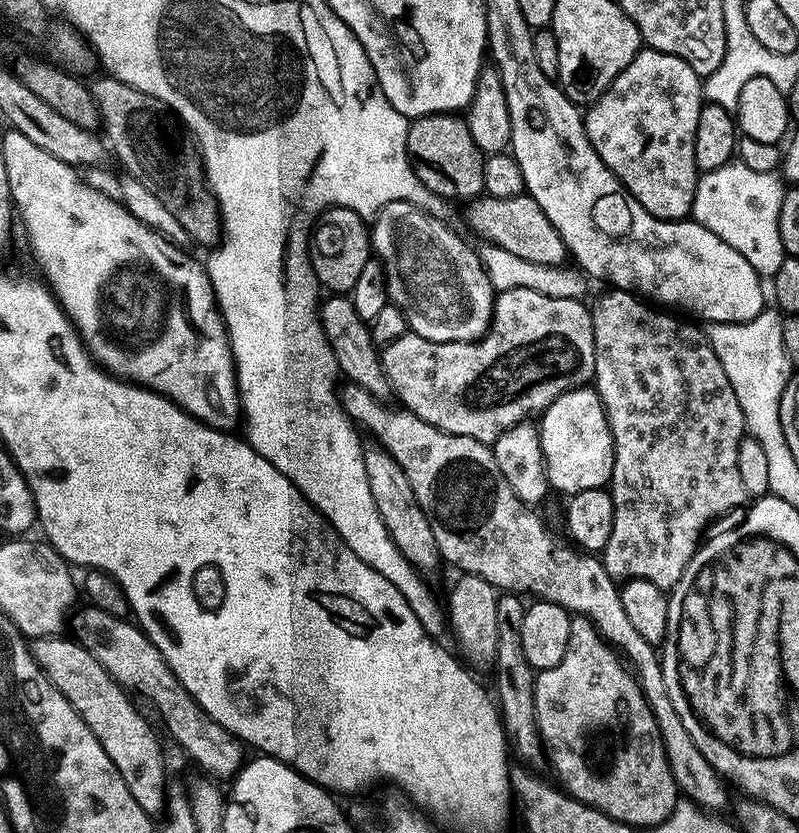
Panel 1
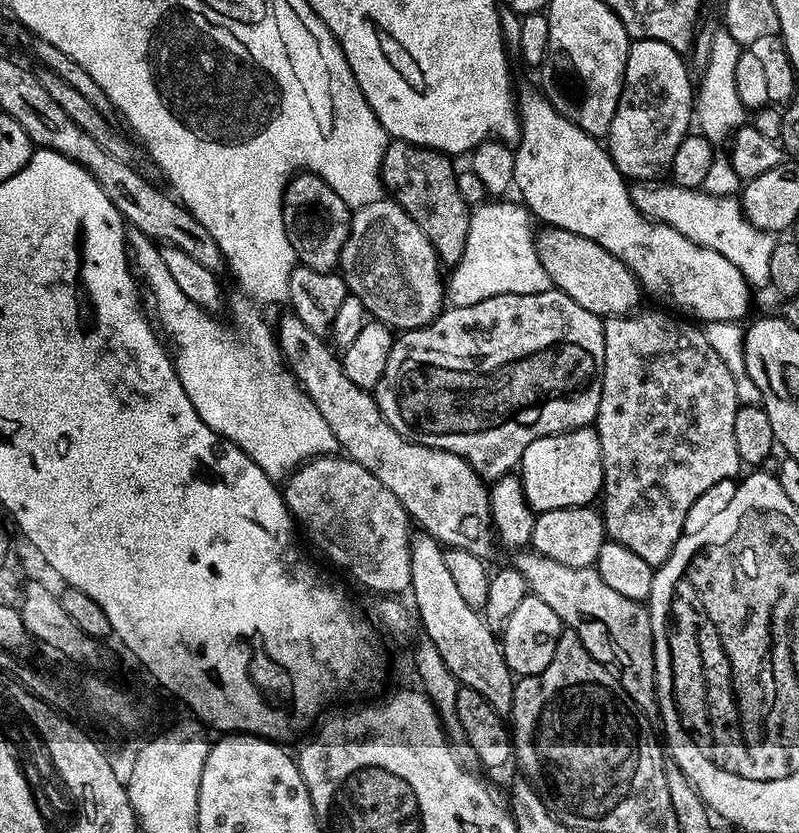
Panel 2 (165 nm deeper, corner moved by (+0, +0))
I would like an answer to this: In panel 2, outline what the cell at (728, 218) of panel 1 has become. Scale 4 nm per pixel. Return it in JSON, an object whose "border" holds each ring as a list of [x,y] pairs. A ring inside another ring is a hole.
{"border":[[[631,181],[628,193],[636,209],[647,220],[670,226],[678,230],[678,234],[690,238],[690,242],[722,254],[722,258],[729,260],[747,278],[753,289],[767,289],[771,278],[770,256],[778,243],[777,237],[754,227],[735,195],[715,196],[698,188],[683,188],[671,182],[665,184],[665,188],[656,188],[660,186],[652,182]]]}

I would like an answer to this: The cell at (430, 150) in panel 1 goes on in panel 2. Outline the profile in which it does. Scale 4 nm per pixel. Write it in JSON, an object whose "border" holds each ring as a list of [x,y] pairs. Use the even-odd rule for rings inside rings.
{"border":[[[389,139],[385,157],[381,159],[380,178],[383,191],[400,204],[406,214],[413,216],[418,226],[430,238],[445,265],[459,264],[466,250],[470,230],[470,205],[458,190],[457,169],[445,153],[423,148],[405,140]]]}

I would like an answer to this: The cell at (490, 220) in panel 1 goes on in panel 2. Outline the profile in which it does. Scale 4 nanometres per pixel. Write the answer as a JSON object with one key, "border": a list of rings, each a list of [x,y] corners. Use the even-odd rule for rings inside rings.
{"border":[[[555,226],[541,227],[541,232],[534,236],[536,253],[542,262],[542,270],[551,278],[553,285],[564,292],[578,306],[590,310],[594,315],[607,318],[631,313],[642,297],[642,289],[636,273],[629,270],[617,256],[598,246],[596,240],[582,238],[570,230]]]}

